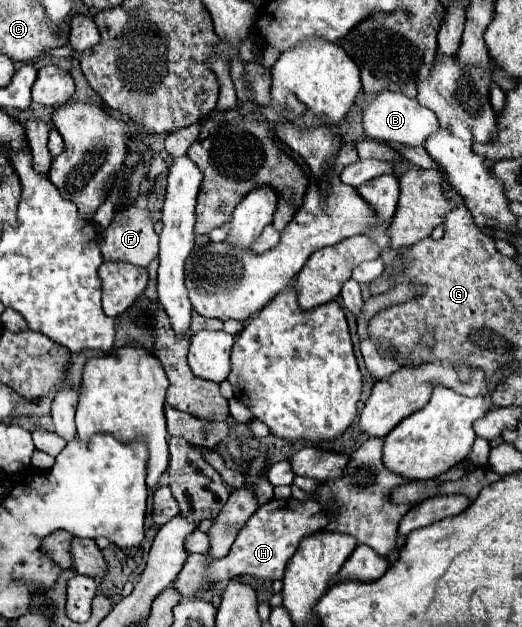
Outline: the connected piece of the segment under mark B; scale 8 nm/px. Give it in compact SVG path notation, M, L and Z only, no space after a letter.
M377 92L375 100L363 110L363 128L369 138L379 142L399 142L405 146L421 146L433 132L437 132L439 122L435 112L423 108L417 100L407 98L403 92Z

